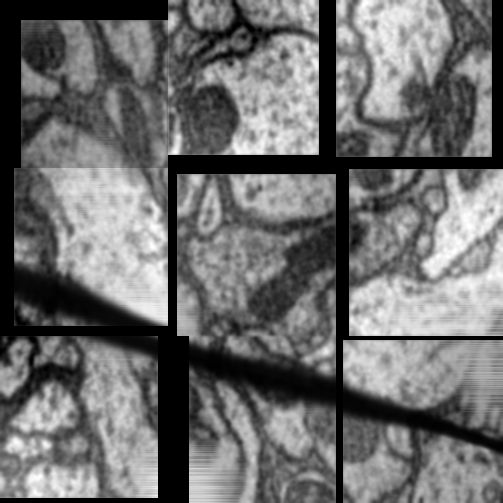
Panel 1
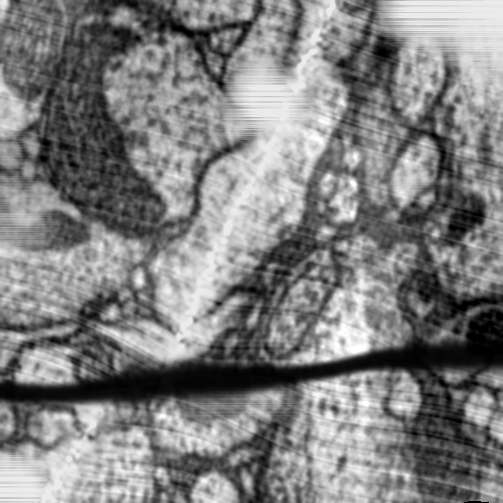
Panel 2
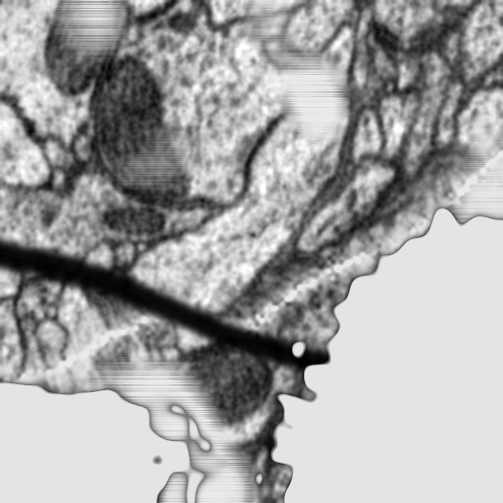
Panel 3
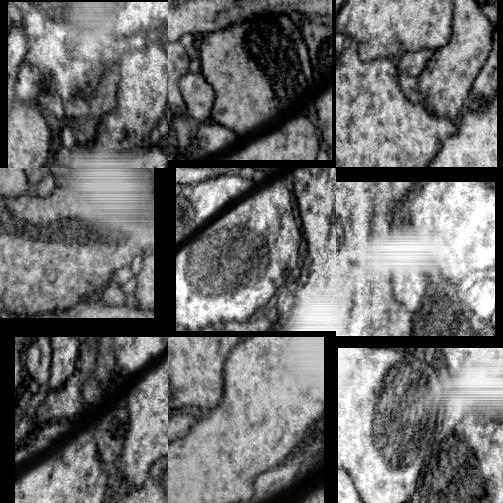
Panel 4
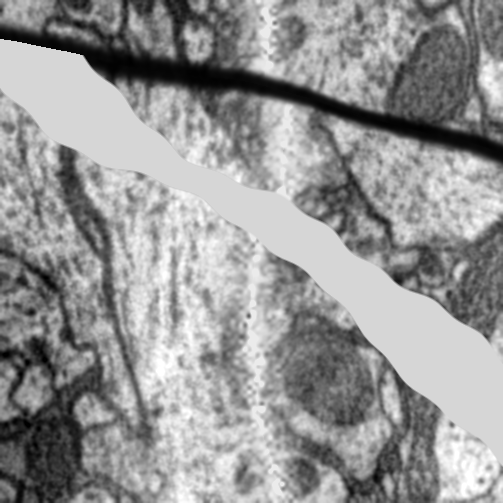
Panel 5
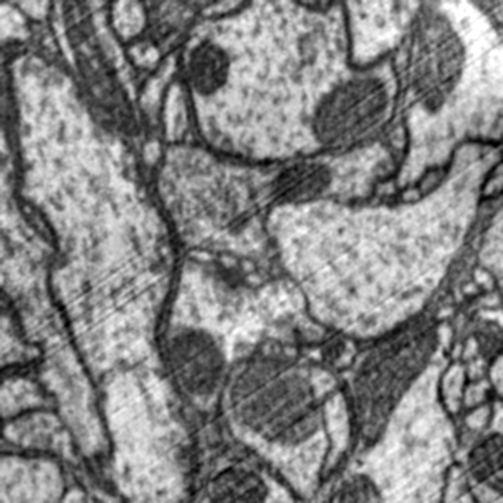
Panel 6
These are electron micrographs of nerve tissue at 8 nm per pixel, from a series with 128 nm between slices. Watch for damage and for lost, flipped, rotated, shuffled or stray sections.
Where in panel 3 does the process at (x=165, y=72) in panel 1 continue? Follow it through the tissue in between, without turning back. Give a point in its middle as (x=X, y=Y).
(x=397, y=113)

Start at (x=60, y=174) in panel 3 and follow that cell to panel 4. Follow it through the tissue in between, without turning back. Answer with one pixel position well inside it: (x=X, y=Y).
(x=45, y=188)

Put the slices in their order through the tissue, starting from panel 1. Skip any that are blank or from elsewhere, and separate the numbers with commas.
1, 6, 5, 3, 4, 2

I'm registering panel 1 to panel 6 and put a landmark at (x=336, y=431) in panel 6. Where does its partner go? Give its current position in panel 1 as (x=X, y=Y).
(x=393, y=453)

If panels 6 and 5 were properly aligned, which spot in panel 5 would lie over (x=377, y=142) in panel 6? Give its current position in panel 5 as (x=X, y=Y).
(x=445, y=119)

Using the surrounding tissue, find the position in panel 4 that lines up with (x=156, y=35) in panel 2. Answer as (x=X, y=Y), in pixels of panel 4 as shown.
(x=350, y=57)

